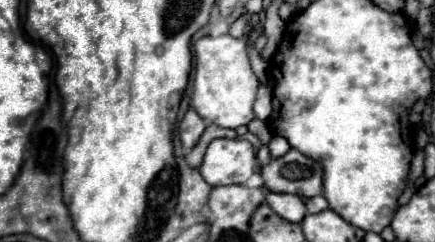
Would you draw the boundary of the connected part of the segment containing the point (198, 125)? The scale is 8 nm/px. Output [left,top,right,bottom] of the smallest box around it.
[180,109,206,149]

